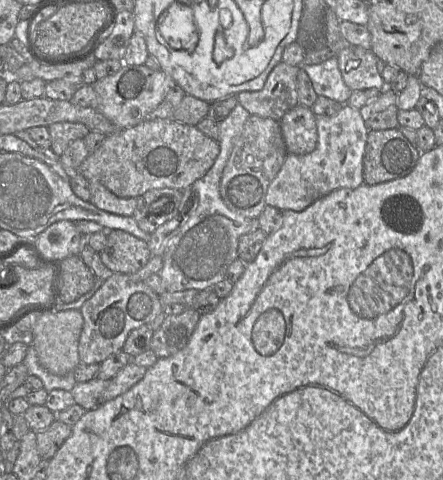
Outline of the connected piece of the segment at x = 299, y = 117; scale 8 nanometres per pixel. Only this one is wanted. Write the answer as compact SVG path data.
M296 105L279 121L288 154L305 155L317 145L316 116L312 109Z

